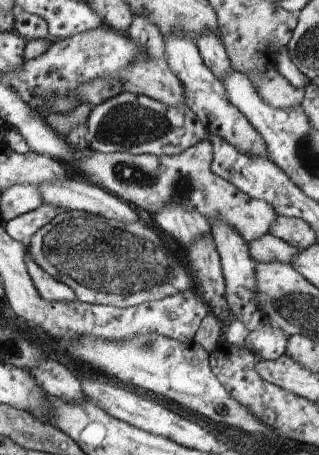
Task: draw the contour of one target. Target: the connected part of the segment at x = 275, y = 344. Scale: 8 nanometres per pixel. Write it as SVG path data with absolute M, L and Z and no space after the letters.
M264 321L260 328L248 334L244 347L252 351L257 360L278 360L287 352L288 335L268 321Z

